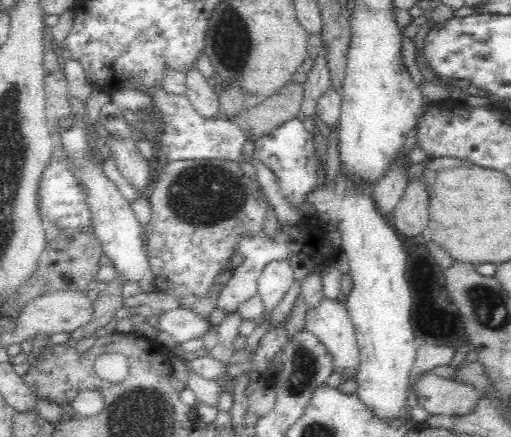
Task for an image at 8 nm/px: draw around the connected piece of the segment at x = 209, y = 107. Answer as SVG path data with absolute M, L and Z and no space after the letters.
M193 67L186 72L186 83L188 86L186 95L193 108L205 118L219 116L219 94L213 91L207 80L199 73L199 69Z

